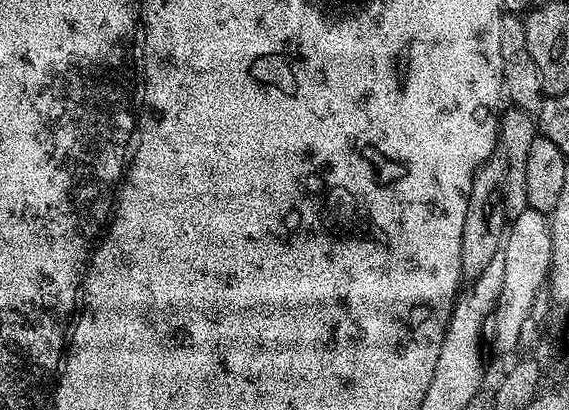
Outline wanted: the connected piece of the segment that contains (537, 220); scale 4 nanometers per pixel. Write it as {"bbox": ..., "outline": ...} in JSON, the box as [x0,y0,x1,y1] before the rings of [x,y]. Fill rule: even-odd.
{"bbox":[492,209,552,353],"outline":[[[527,209],[522,211],[522,215],[511,218],[502,246],[502,264],[504,282],[492,313],[492,343],[508,353],[520,345],[520,336],[529,324],[528,316],[536,305],[536,296],[540,288],[543,290],[548,284],[548,272],[552,266],[552,223],[549,214]]]}

